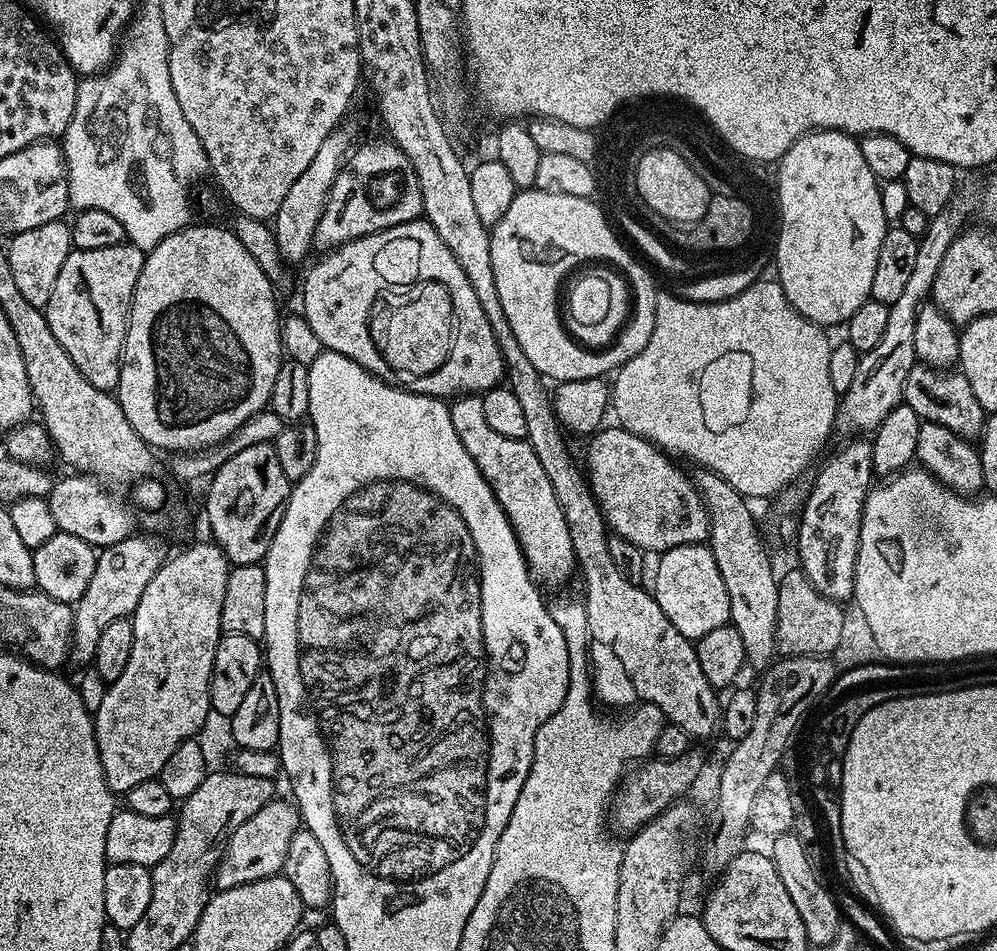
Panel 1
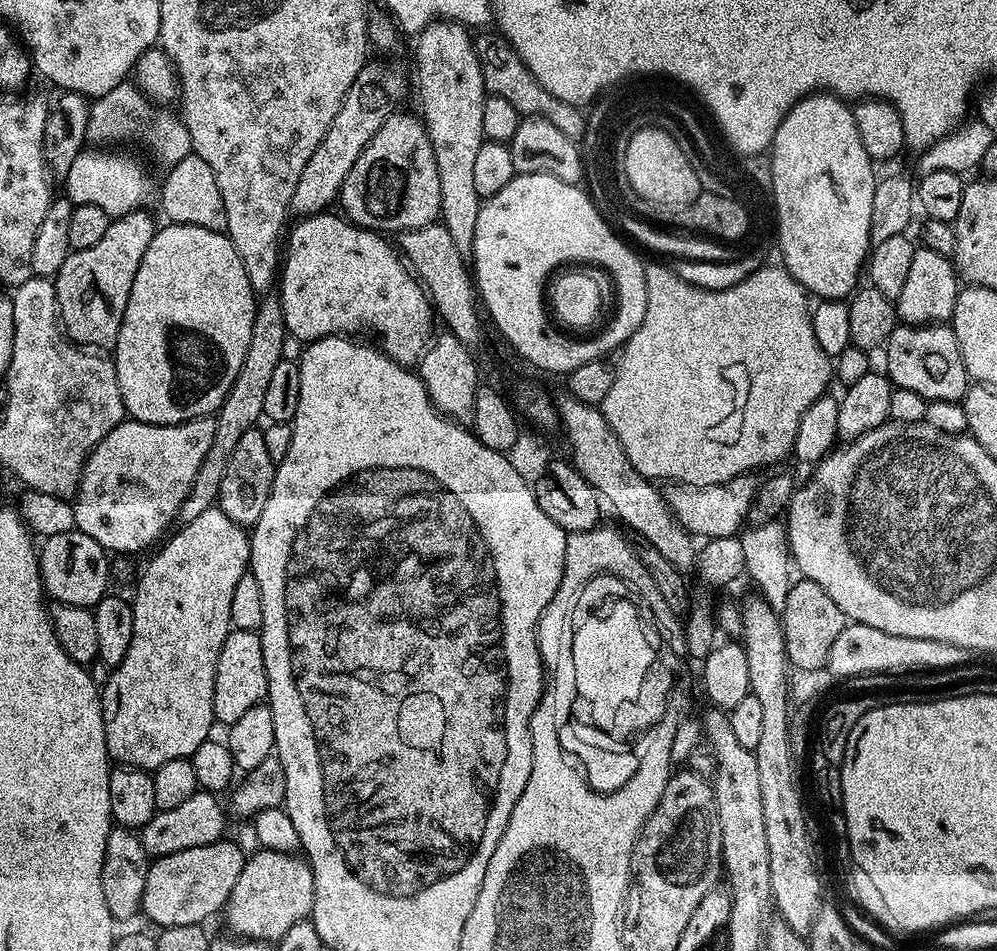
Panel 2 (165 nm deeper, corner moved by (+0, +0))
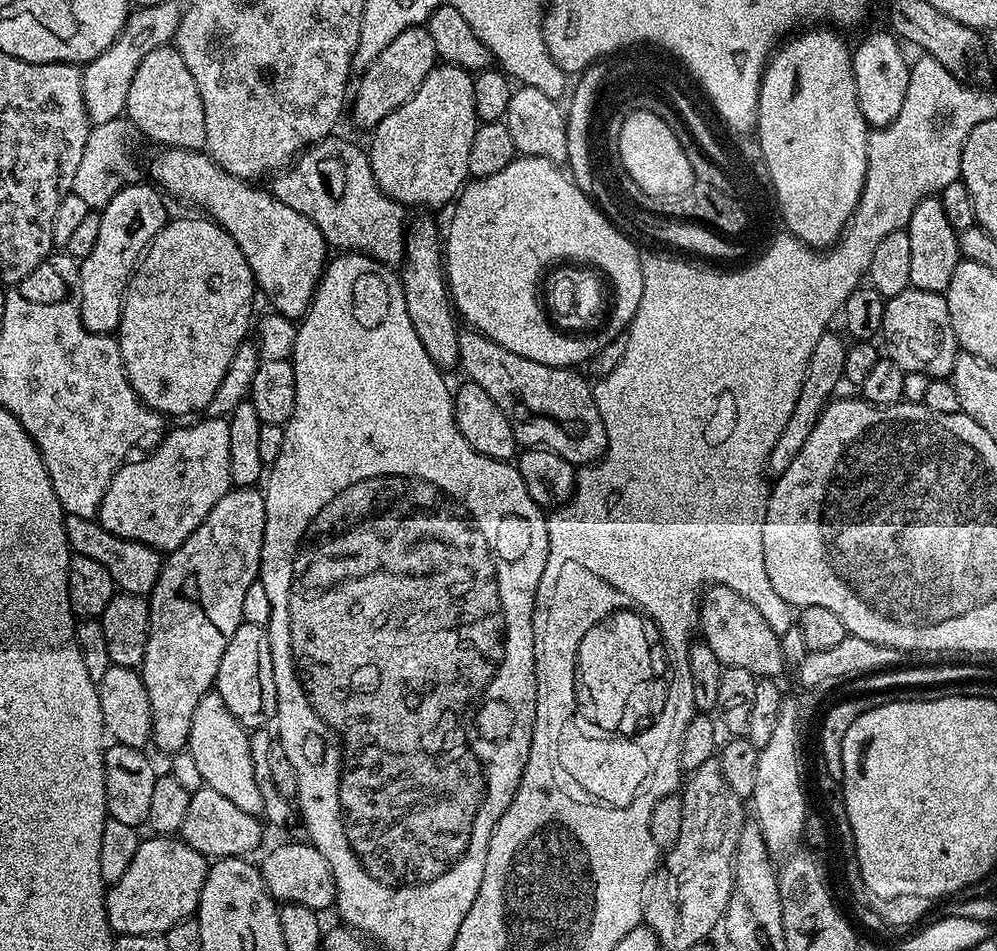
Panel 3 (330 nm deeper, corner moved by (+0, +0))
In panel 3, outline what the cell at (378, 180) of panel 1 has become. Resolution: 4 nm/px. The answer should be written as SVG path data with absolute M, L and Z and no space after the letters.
M441 63L435 68L431 68L426 74L426 78L422 82L422 86L418 86L418 90L406 102L402 102L402 106L398 106L398 110L394 110L390 114L386 114L386 118L382 118L382 122L378 122L375 128L371 129L372 145L367 145L366 151L368 161L370 162L370 170L374 174L376 184L380 191L384 192L391 200L396 200L399 204L420 208L416 210L432 210L428 208L440 208L443 204L451 205L453 201L459 197L466 181L469 179L468 163L470 162L470 145L474 134L476 133L477 118L474 110L474 82L472 81L473 73L460 68L458 65Z

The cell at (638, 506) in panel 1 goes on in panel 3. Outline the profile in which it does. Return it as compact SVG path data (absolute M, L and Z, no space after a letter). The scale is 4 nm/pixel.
M835 330L824 332L822 338L818 338L817 344L814 345L813 352L810 353L806 378L802 382L802 394L798 394L798 402L794 402L794 414L790 414L790 422L786 422L786 430L782 430L778 442L774 442L774 450L770 450L767 471L773 477L781 476L790 467L790 462L798 458L798 450L806 446L806 438L810 438L810 430L814 430L822 410L830 403L830 397L833 395L831 392L844 380L848 344L845 337L837 332Z

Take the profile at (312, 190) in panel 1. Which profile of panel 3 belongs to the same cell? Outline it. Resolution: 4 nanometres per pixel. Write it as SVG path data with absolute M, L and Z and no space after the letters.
M424 26L402 30L370 66L359 73L358 79L354 84L354 96L356 92L356 101L351 101L350 116L360 128L371 130L375 128L386 114L398 110L402 102L406 102L422 86L426 74L431 68L437 67L438 59L434 48L433 39Z

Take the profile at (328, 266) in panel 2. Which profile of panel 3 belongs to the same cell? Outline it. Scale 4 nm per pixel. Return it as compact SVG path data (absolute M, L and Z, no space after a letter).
M165 147L160 153L162 153L161 156L156 156L152 160L153 178L151 177L151 179L155 181L155 183L159 185L159 187L163 189L163 191L167 193L169 197L171 197L170 195L177 196L177 198L180 200L186 200L192 204L197 204L197 206L200 208L205 208L205 210L209 212L205 213L207 213L207 215L211 217L215 223L219 224L221 228L224 228L226 230L226 234L230 234L230 238L234 238L234 242L238 246L238 250L242 250L242 254L250 266L252 277L254 277L256 280L257 289L259 289L263 295L264 292L266 295L268 295L268 300L270 303L272 303L271 307L275 309L275 311L279 312L281 316L299 321L311 306L312 296L316 293L316 288L320 285L320 281L324 274L324 269L330 259L330 245L328 241L325 240L322 230L318 230L318 226L314 226L314 222L310 222L310 218L306 218L306 214L298 214L298 210L290 210L290 206L286 206L286 202L278 202L278 198L272 195L271 191L264 189L263 192L263 190L260 189L260 186L253 186L247 180L240 180L236 176L226 174L226 172L218 167L218 165L214 163L213 160L208 156L207 151L188 151L186 149Z

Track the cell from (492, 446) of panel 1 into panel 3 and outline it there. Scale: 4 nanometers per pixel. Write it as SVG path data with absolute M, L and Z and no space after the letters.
M420 214L417 220L409 219L404 237L404 262L399 269L400 284L404 287L406 298L406 314L410 314L410 322L414 322L414 330L418 334L418 342L426 349L441 370L456 368L460 363L460 334L456 328L457 317L450 299L448 282L442 263L442 228L431 220L431 215Z

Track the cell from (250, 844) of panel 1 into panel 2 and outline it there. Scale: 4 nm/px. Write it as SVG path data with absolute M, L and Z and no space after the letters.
M221 838L210 846L194 846L194 850L178 850L178 854L155 857L146 874L146 890L140 903L143 915L148 915L160 928L169 928L204 924L219 908L221 911L234 890L234 882L238 882L238 874L242 874L246 859L246 852L228 839Z

